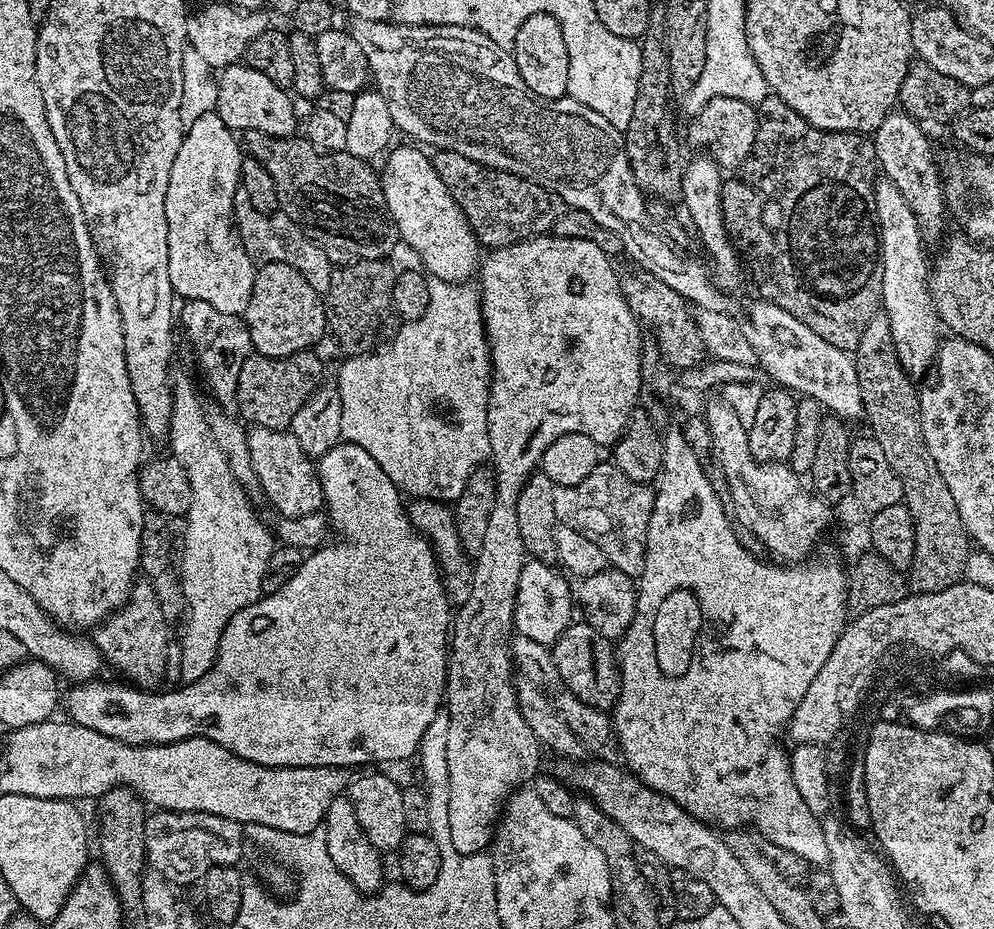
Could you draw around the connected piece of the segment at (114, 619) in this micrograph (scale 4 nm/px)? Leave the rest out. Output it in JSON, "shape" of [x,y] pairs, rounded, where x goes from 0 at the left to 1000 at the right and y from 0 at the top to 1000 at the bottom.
{"shape":[[[134,628],[129,647],[109,666],[97,673],[95,692],[104,714],[114,715],[129,736],[146,743],[157,743],[169,719],[169,667],[157,637],[149,629]]]}

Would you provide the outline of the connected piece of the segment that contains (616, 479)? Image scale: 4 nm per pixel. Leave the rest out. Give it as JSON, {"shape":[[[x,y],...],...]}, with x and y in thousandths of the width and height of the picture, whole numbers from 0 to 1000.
{"shape":[[[606,497],[597,508],[590,510],[581,523],[565,523],[557,532],[557,551],[560,561],[573,571],[581,571],[581,575],[590,575],[594,583],[602,583],[602,590],[610,596],[612,607],[621,611],[626,618],[643,622],[650,605],[652,588],[652,567],[656,551],[660,548],[660,532],[653,522],[632,515],[616,497]]]}

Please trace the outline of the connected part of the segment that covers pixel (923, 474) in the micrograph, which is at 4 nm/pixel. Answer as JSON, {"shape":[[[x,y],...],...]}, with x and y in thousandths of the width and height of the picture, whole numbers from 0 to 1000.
{"shape":[[[882,334],[879,342],[871,347],[871,355],[867,355],[867,364],[859,377],[859,386],[866,416],[866,431],[869,434],[868,451],[873,451],[876,469],[891,489],[899,510],[907,519],[909,529],[908,541],[915,549],[915,558],[920,562],[920,605],[911,617],[919,638],[946,637],[967,628],[970,610],[974,604],[976,582],[974,572],[968,566],[968,553],[964,553],[964,545],[956,532],[956,523],[952,523],[952,515],[944,507],[944,497],[940,497],[936,484],[932,480],[932,471],[928,467],[926,453],[926,423],[924,413],[907,394],[903,385],[903,377],[899,377],[899,360],[895,360],[895,342],[887,334]]]}

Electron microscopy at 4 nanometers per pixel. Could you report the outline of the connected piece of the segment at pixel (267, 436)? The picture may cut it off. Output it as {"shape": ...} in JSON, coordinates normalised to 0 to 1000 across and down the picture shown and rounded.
{"shape":[[[257,459],[251,460],[248,466],[252,497],[256,502],[256,510],[260,510],[266,538],[274,541],[282,550],[283,557],[300,558],[304,553],[322,551],[327,546],[327,540],[320,504],[305,487],[296,467],[291,463]]]}

